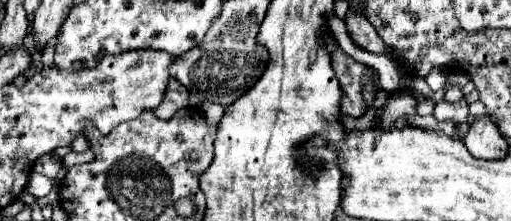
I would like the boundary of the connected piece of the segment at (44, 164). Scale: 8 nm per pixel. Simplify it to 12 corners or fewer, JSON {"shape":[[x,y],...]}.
{"shape":[[45,154],[35,162],[35,172],[57,178],[61,168],[57,156]]}

